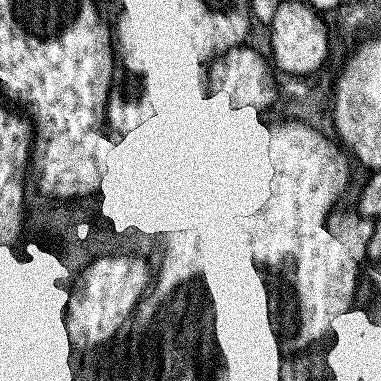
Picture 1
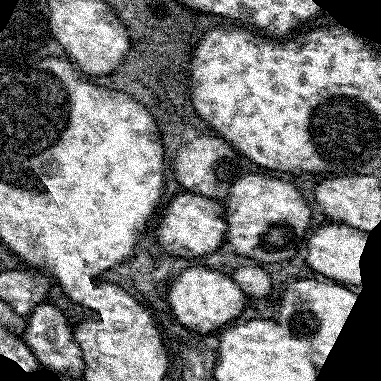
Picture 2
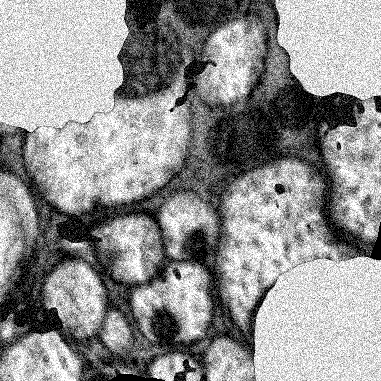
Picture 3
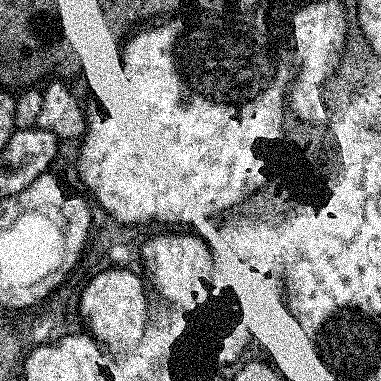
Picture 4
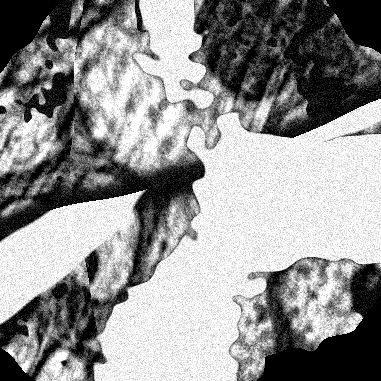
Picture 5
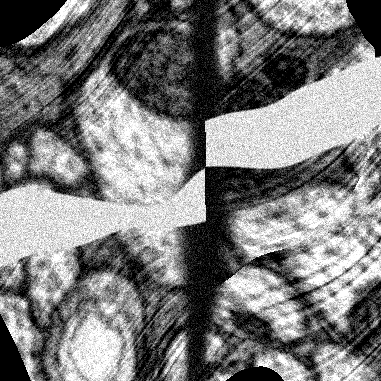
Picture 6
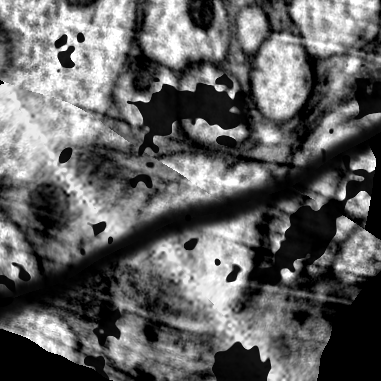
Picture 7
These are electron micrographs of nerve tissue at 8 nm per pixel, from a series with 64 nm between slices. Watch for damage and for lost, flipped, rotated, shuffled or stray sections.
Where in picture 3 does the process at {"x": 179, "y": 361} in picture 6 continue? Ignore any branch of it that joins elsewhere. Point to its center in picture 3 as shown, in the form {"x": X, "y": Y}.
{"x": 74, "y": 296}

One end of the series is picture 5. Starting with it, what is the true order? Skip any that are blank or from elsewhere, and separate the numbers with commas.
5, 2, 1, 4, 7, 3, 6

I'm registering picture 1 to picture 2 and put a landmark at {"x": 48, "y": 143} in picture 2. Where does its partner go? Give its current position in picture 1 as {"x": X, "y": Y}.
{"x": 268, "y": 275}

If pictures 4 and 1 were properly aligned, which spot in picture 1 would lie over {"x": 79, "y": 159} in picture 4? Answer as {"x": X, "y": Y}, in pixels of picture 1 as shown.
{"x": 340, "y": 184}

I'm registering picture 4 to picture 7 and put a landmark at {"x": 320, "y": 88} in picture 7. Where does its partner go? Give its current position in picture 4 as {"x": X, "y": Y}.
{"x": 71, "y": 308}

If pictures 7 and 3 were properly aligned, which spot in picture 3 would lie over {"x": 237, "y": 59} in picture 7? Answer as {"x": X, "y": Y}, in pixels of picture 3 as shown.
{"x": 118, "y": 297}

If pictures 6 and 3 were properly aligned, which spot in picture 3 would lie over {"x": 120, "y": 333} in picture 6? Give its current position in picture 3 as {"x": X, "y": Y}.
{"x": 13, "y": 226}

